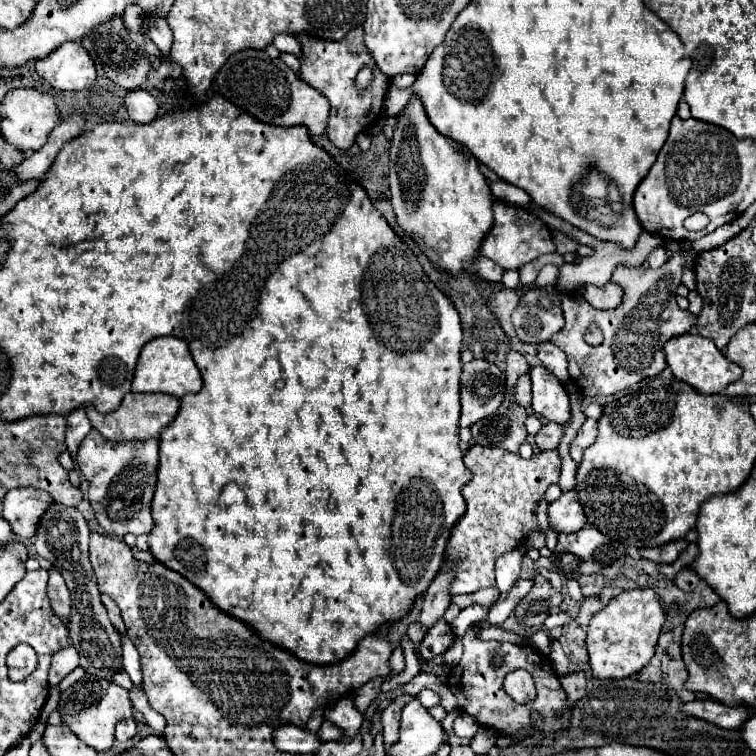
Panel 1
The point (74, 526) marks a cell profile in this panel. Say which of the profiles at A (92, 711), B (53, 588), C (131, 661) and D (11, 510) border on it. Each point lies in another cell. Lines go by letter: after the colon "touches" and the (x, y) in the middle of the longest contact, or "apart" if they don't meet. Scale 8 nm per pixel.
A: touches (101, 678)
B: touches (67, 589)
C: touches (122, 651)
D: touches (41, 516)

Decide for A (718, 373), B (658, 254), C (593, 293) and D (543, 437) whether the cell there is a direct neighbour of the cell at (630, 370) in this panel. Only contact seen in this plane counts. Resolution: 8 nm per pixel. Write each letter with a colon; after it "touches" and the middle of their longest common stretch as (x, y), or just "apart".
A: touches (666, 342)
B: touches (659, 266)
C: touches (605, 309)
D: apart

